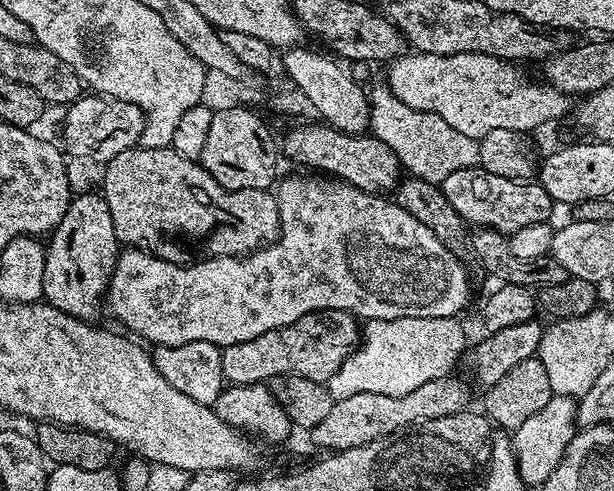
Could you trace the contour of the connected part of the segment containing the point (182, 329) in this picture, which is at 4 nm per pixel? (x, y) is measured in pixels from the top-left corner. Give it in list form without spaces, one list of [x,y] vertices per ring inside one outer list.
[[[317,176],[317,181],[311,181],[308,177],[288,177],[284,182],[281,180],[275,186],[276,202],[278,203],[278,215],[280,216],[280,236],[270,245],[263,249],[256,249],[252,253],[245,253],[238,257],[204,257],[196,259],[193,265],[180,265],[176,261],[167,261],[148,250],[139,247],[128,247],[117,256],[116,266],[112,272],[112,278],[108,284],[106,294],[106,309],[113,313],[129,334],[143,339],[145,342],[152,341],[157,345],[181,345],[191,341],[202,343],[214,343],[221,347],[234,343],[246,343],[246,339],[258,339],[258,335],[266,335],[266,331],[274,331],[278,327],[286,327],[294,323],[294,319],[302,319],[302,315],[321,313],[327,309],[346,311],[357,319],[371,319],[373,321],[389,321],[390,319],[406,319],[407,317],[456,317],[468,305],[468,273],[464,270],[461,258],[445,247],[410,211],[396,204],[395,200],[384,195],[367,193],[358,187],[348,185],[346,181],[329,179],[327,176]]]

